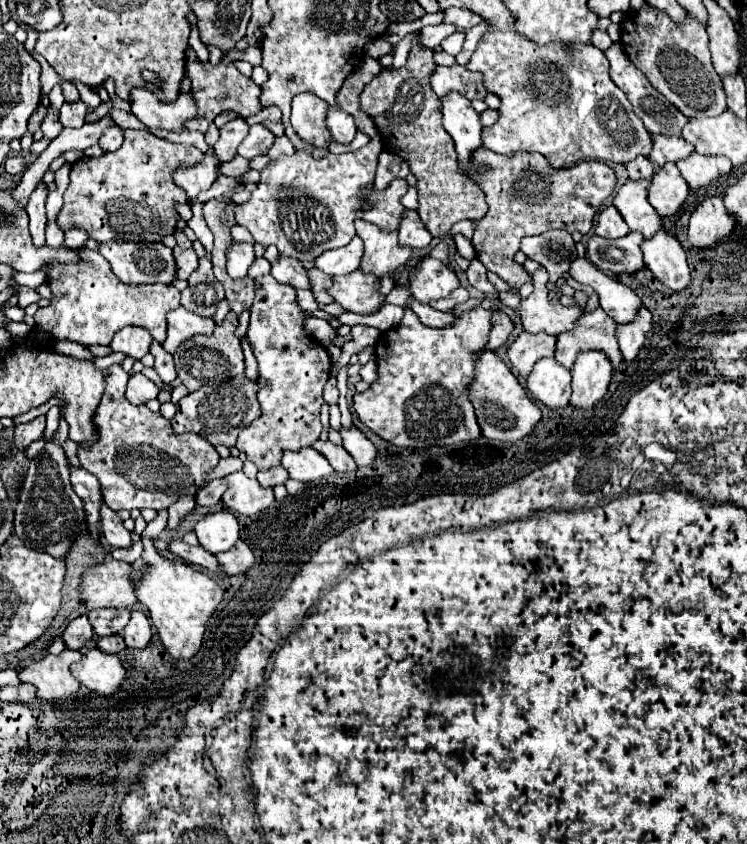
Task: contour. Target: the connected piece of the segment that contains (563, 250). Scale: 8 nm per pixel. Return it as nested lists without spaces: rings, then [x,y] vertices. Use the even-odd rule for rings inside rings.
[[[549,230],[537,236],[527,236],[521,240],[521,252],[539,262],[547,272],[549,280],[557,282],[571,264],[571,258],[577,258],[575,242],[565,230]]]

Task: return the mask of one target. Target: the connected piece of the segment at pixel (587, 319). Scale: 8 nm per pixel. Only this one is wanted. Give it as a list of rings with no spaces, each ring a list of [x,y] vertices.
[[[601,308],[583,314],[581,320],[577,320],[577,328],[573,328],[573,332],[561,332],[561,336],[557,336],[555,360],[571,368],[579,352],[595,348],[605,352],[611,358],[611,364],[617,368],[623,362],[623,356],[615,338],[615,328],[617,322],[613,322]]]

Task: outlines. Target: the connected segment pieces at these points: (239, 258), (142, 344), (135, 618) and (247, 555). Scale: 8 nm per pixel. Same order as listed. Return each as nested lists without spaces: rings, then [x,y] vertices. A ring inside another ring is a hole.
[[[231,240],[231,246],[229,246],[227,254],[229,254],[229,276],[231,278],[245,278],[247,276],[247,268],[255,260],[253,246],[249,242]]]
[[[127,326],[121,332],[115,334],[111,348],[113,352],[123,352],[131,358],[143,358],[145,354],[149,354],[149,346],[151,346],[153,338],[145,328],[135,328],[135,326]]]
[[[131,610],[131,620],[123,630],[123,640],[129,648],[145,648],[151,640],[151,622],[141,610]]]
[[[237,540],[231,550],[215,554],[215,558],[225,574],[243,574],[253,566],[253,552],[243,540]]]

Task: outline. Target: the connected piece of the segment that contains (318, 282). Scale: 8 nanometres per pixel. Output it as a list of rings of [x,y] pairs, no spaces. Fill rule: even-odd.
[[[311,268],[309,270],[309,284],[311,284],[311,292],[319,304],[331,304],[333,302],[331,296],[327,296],[327,290],[329,290],[327,286],[331,284],[331,276]]]

